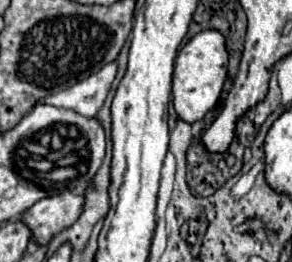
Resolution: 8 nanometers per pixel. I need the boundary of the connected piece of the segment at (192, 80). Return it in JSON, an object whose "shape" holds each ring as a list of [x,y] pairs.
{"shape":[[[207,29],[197,33],[177,55],[173,73],[173,105],[179,119],[195,123],[213,111],[219,103],[223,85],[227,81],[229,53],[225,47],[225,37],[217,29]]]}

